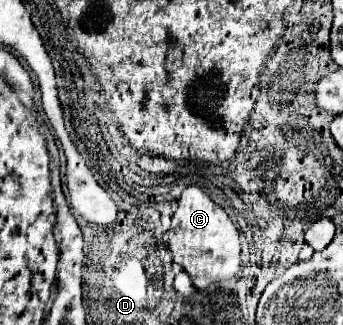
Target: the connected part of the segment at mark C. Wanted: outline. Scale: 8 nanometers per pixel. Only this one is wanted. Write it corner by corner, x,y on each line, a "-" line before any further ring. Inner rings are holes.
196,185
186,187
178,199
178,209
172,215
170,231
164,235
164,245
190,277
196,289
204,291
212,283
226,281
240,271
240,235
226,211
216,205

